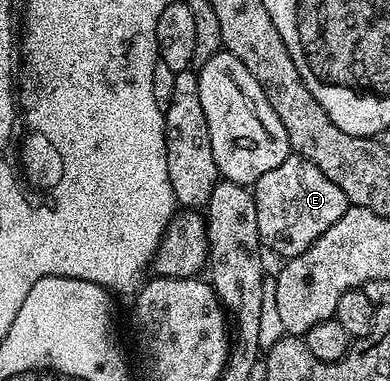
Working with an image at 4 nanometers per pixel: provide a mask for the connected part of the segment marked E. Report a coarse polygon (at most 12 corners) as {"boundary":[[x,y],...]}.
{"boundary":[[291,153],[253,186],[260,239],[302,254],[349,208]]}

